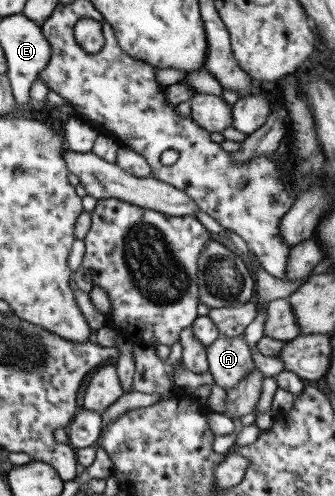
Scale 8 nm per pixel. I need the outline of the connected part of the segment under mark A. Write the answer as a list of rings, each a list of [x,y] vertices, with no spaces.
[[[220,335],[205,347],[208,373],[226,392],[254,370],[250,349],[242,336]]]

